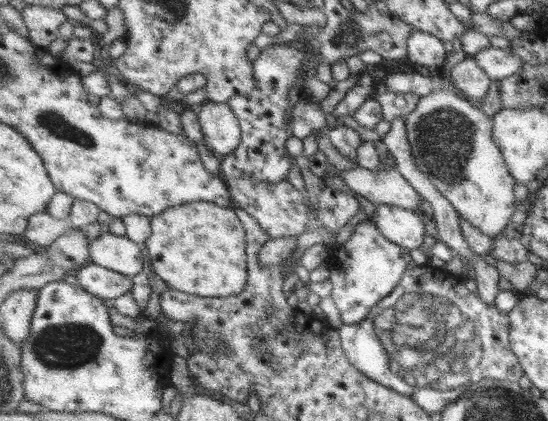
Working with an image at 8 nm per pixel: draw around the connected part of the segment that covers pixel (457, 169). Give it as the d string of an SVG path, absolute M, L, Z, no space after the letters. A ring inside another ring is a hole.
M440 88L421 97L417 109L406 116L405 123L411 153L421 172L429 176L433 185L453 203L461 217L479 228L485 236L493 240L502 234L519 205L515 196L515 186L518 183L507 168L503 152L494 142L494 120L483 112L479 104L472 103L459 93Z

